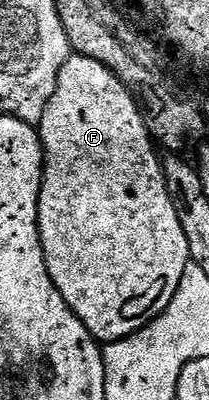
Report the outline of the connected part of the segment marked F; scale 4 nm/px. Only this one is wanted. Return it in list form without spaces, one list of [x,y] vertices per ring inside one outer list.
[[[72,54],[66,60],[62,72],[58,76],[58,84],[46,104],[46,112],[42,112],[42,120],[38,127],[40,143],[44,146],[44,174],[40,177],[40,199],[38,200],[38,228],[40,229],[40,244],[44,253],[44,264],[52,286],[58,290],[62,300],[86,324],[93,338],[101,344],[117,342],[143,326],[149,326],[156,317],[174,300],[174,292],[178,292],[178,284],[182,280],[182,272],[190,265],[186,232],[182,232],[182,224],[178,224],[178,212],[174,212],[174,204],[166,192],[164,172],[161,157],[157,154],[154,139],[148,133],[148,123],[145,115],[140,115],[142,106],[134,97],[124,81],[110,68],[98,64],[98,60],[90,60],[81,54]]]

